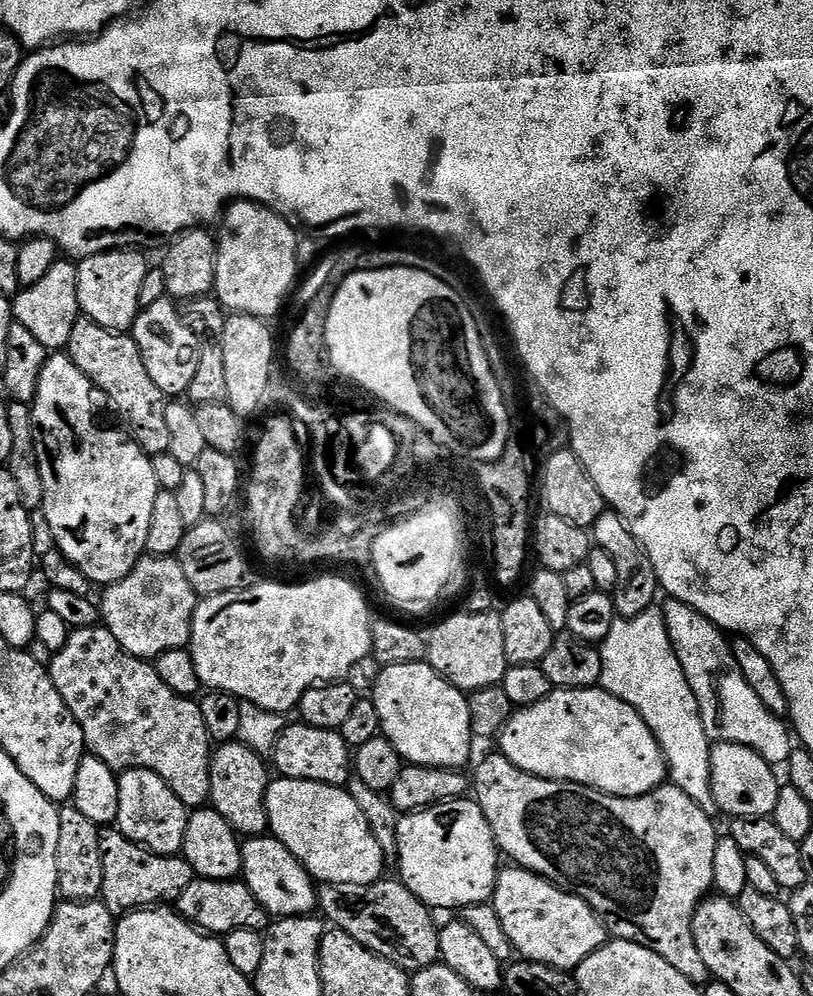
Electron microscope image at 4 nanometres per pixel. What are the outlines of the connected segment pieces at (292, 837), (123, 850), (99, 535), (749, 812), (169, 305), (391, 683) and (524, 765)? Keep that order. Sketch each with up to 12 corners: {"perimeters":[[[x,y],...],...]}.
{"perimeters":[[[276,778],[271,835],[320,884],[385,875],[344,788]],[[101,827],[99,899],[117,918],[175,905],[197,879],[154,854]],[[66,354],[30,407],[55,551],[93,585],[145,555],[153,457],[96,425]],[[713,743],[712,789],[728,818],[771,817],[781,781],[752,748]],[[177,301],[141,308],[130,334],[166,398],[198,374],[202,340]],[[427,662],[379,669],[380,731],[408,764],[463,769],[468,696]],[[599,686],[513,711],[499,755],[547,780],[645,796],[668,764]]]}

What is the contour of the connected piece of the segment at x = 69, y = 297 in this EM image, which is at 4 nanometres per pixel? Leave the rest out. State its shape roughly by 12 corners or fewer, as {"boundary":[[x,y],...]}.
{"boundary":[[57,259],[11,297],[13,321],[49,350],[82,318],[76,269]]}

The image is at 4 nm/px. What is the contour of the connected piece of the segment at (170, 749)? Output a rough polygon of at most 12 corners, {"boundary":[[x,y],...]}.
{"boundary":[[108,628],[69,631],[47,670],[91,755],[211,801],[195,699]]}

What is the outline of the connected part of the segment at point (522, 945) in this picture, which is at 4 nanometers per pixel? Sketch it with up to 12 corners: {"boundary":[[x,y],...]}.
{"boundary":[[519,866],[491,903],[521,960],[575,970],[608,943],[582,898]]}

